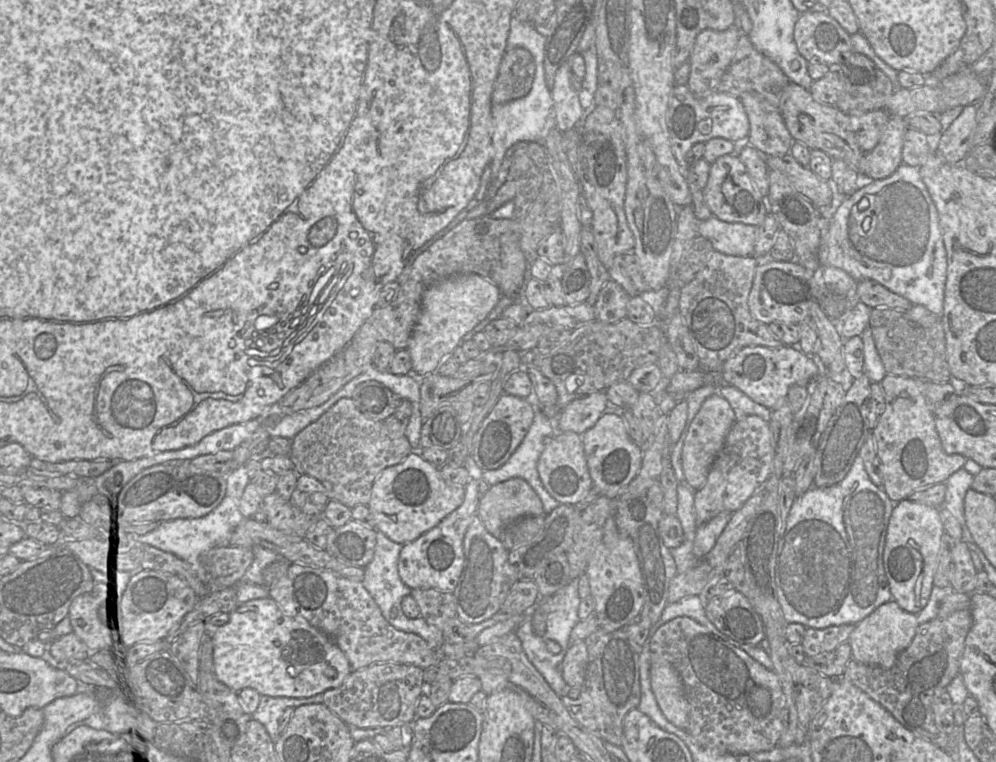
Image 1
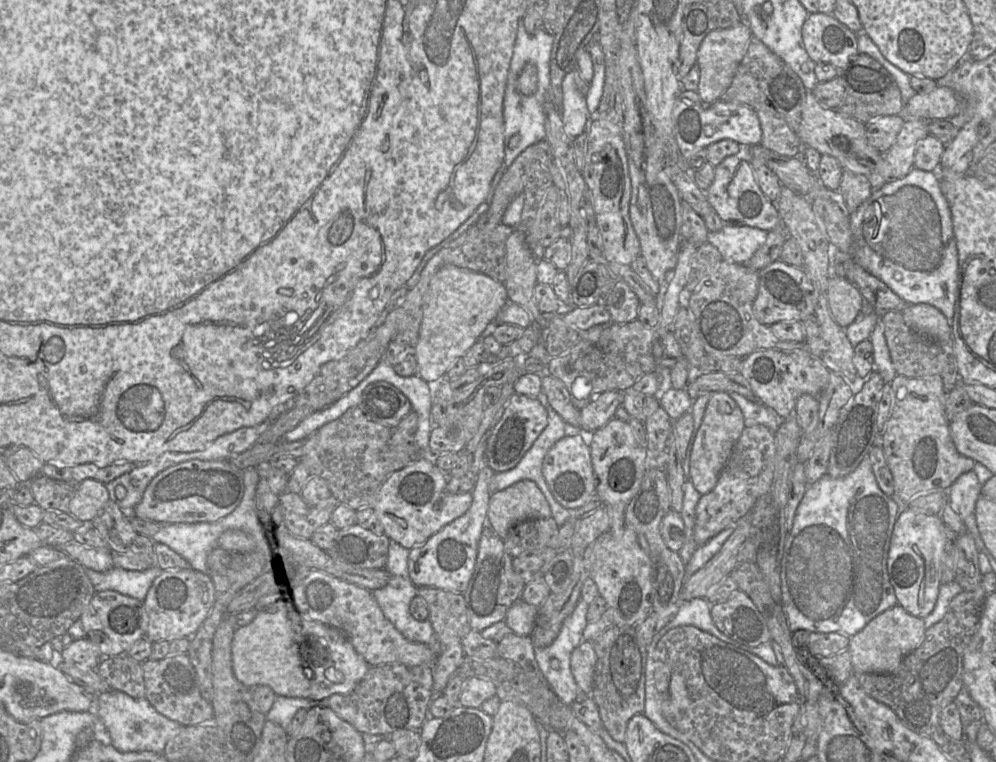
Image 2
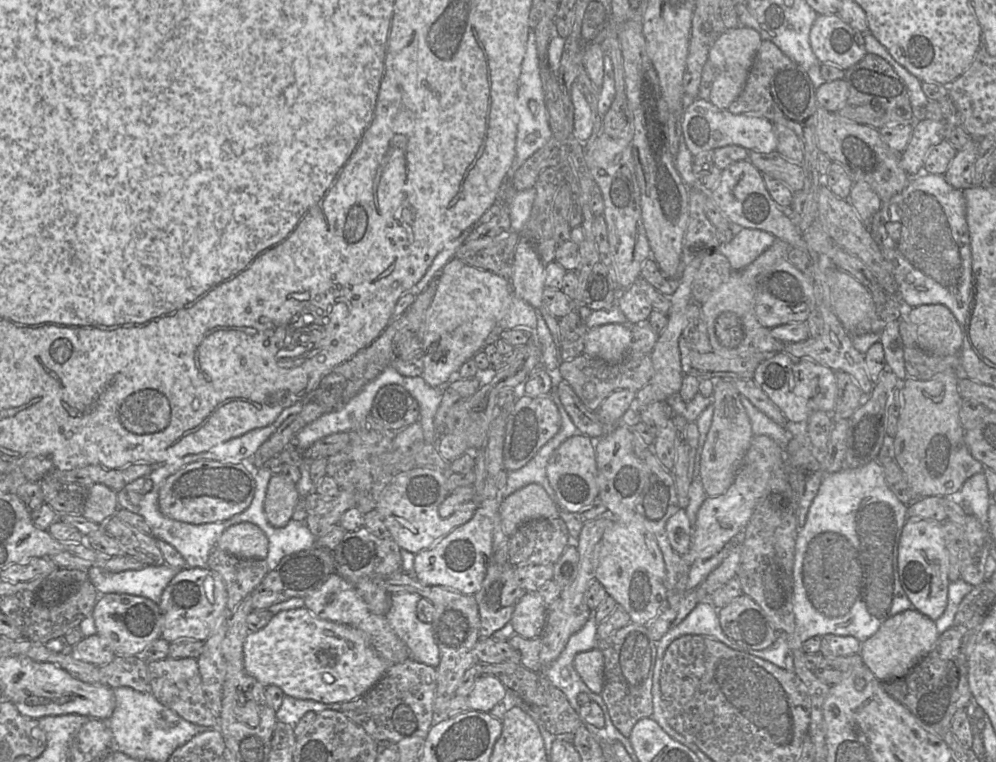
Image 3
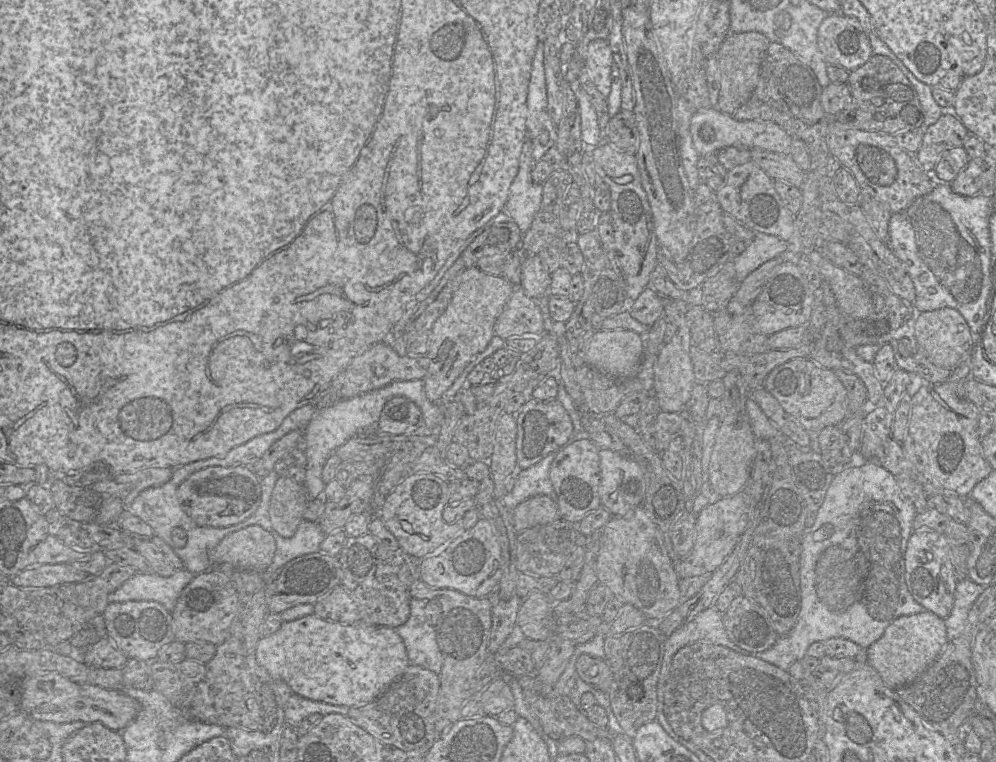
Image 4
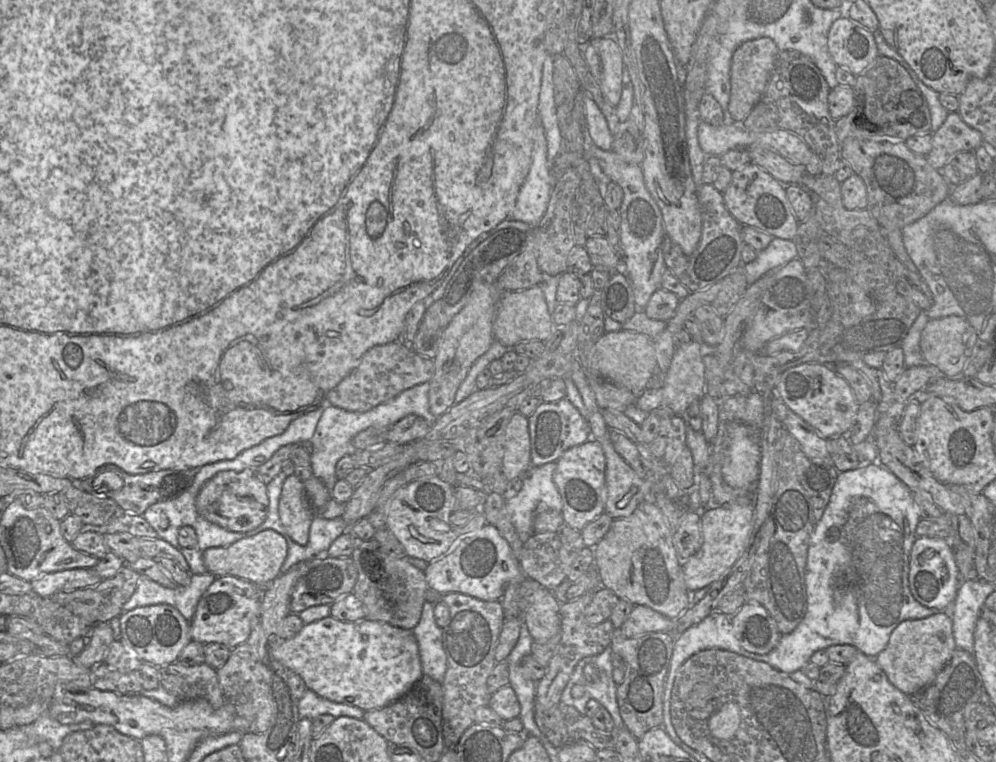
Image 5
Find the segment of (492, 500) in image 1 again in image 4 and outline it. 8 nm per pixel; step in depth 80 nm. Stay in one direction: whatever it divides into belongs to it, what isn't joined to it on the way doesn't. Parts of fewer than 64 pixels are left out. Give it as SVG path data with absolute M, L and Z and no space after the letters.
M538 495L520 503L512 511L513 525L517 533L561 519L557 503L548 496Z

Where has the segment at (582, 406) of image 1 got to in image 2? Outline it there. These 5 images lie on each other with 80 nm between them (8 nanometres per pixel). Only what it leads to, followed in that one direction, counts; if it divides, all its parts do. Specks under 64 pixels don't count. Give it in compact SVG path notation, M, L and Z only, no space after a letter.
M610 390L598 395L587 406L580 409L580 428L594 432L615 417L616 410L622 405L624 392Z

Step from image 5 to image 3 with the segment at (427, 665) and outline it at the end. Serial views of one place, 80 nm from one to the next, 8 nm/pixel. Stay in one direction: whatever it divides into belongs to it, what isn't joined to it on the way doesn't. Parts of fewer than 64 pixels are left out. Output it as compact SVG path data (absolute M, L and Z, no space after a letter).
M394 593L386 618L396 635L407 646L412 660L437 668L440 651L433 626L417 617L416 607L421 596L415 593Z

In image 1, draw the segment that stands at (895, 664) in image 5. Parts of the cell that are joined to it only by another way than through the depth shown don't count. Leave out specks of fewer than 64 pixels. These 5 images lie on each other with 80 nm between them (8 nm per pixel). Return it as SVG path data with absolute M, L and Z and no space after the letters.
M895 601L880 605L854 625L847 642L851 648L852 660L882 668L893 667L898 655L912 642L918 625L916 615L904 611Z

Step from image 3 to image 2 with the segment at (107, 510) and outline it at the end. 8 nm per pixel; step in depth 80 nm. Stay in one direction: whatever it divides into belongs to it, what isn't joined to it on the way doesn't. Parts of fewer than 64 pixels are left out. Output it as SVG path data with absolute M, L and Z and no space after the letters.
M86 479L76 485L69 504L69 514L80 521L92 521L110 501L105 484L94 479Z

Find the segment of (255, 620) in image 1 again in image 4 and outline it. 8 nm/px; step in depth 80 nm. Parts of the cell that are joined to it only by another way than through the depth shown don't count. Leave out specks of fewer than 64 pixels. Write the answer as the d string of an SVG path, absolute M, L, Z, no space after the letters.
M315 614L293 621L284 621L278 631L268 636L262 636L256 645L255 656L257 663L265 668L273 679L285 682L292 689L294 695L302 696L313 701L347 707L359 707L372 702L398 677L400 677L411 664L407 655L405 644L396 629L386 626L367 625L364 622L342 624L322 619Z

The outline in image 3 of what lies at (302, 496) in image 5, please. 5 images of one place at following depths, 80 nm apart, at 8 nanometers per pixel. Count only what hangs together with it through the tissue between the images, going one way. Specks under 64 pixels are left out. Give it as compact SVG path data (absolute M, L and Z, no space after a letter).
M273 475L264 501L264 511L269 523L277 528L286 527L301 498L293 481L282 475Z

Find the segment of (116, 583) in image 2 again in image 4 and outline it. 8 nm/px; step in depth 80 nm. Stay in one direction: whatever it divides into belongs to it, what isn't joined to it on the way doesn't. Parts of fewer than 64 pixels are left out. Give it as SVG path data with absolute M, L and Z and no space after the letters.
M177 569L171 576L163 577L154 572L137 572L109 595L109 602L155 601L170 612L175 607L184 587L195 574Z

